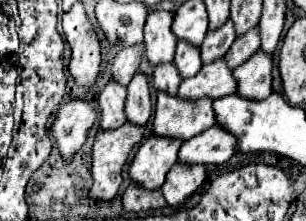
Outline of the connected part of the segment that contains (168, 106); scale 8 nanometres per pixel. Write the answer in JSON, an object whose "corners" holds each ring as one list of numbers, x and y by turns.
{"corners":[[158,92,154,112,154,134,178,136,188,140,204,132,214,122,216,114,212,108,212,98,184,100,166,92]]}

